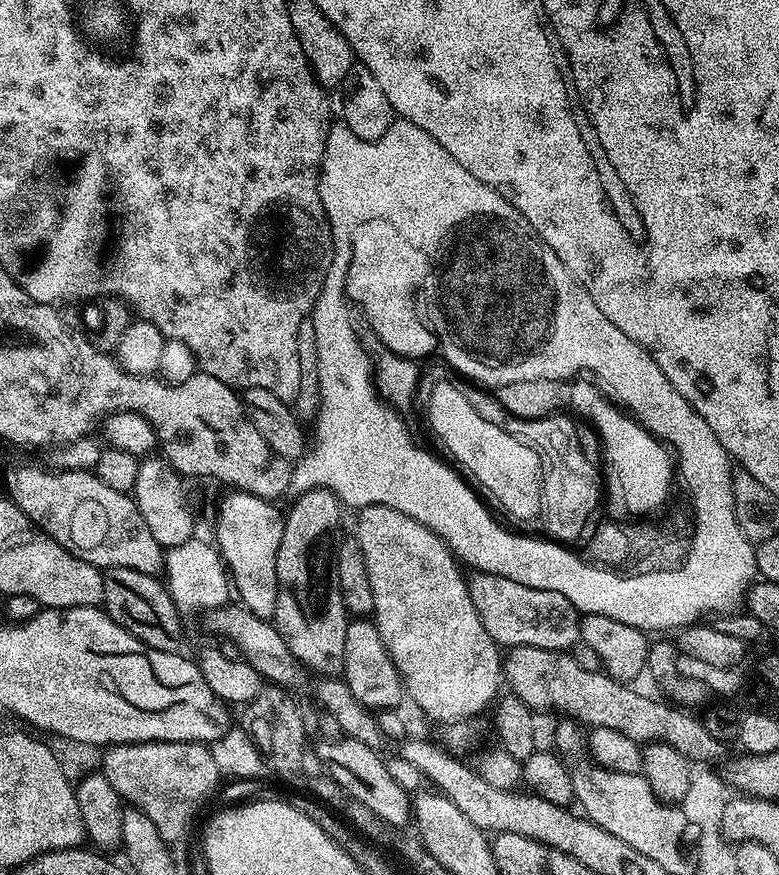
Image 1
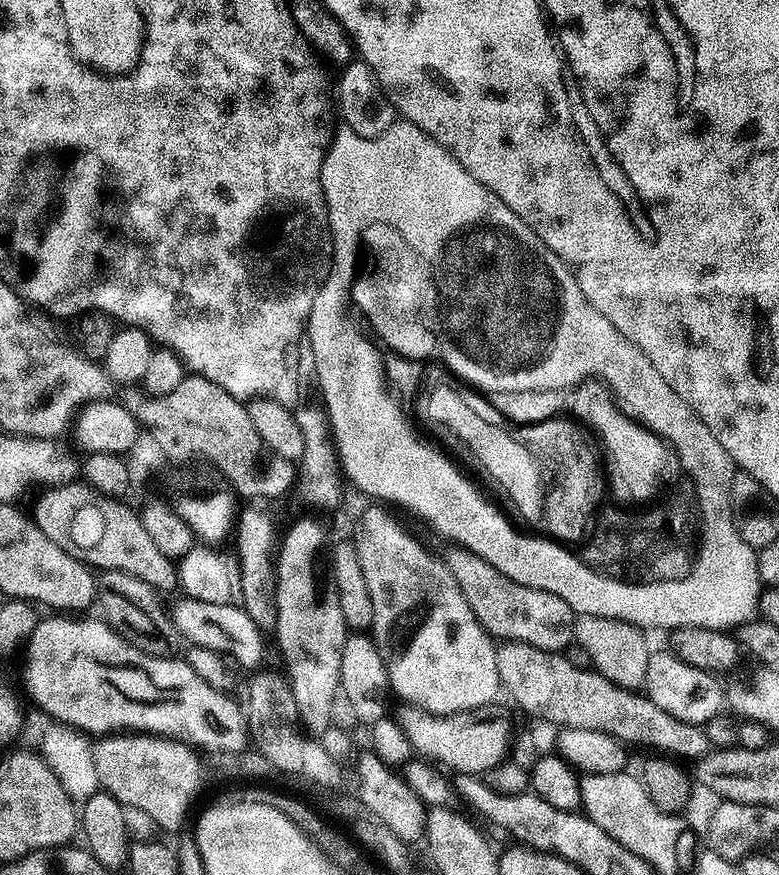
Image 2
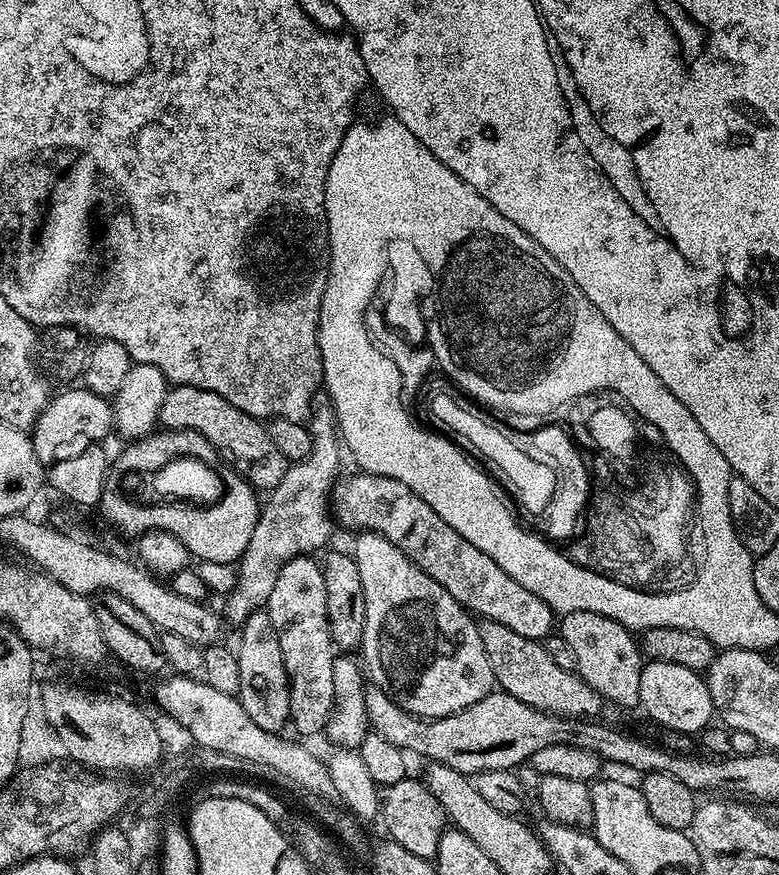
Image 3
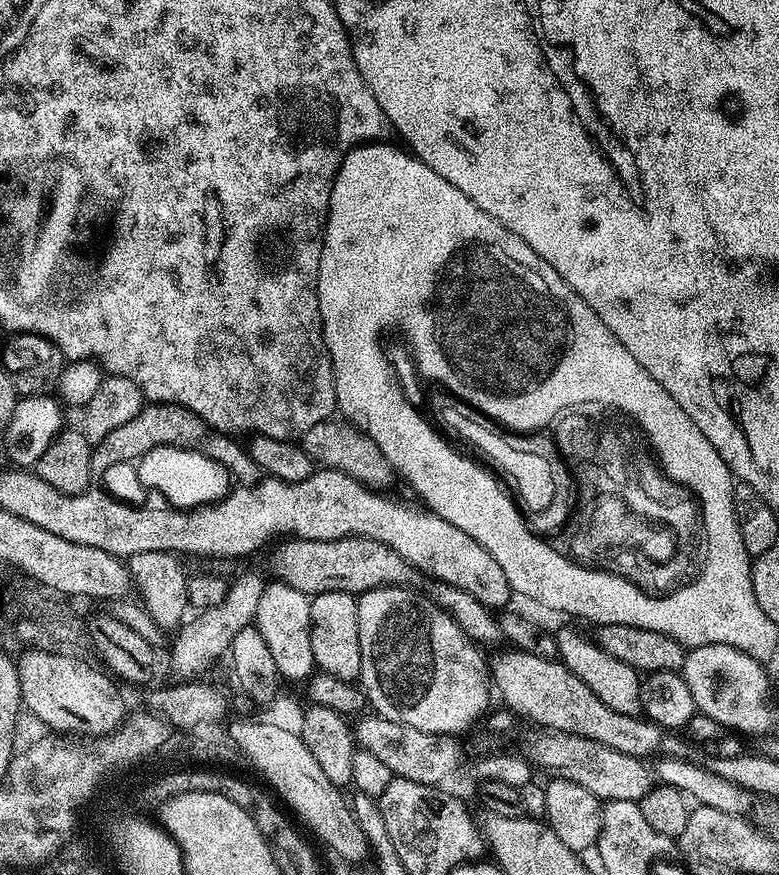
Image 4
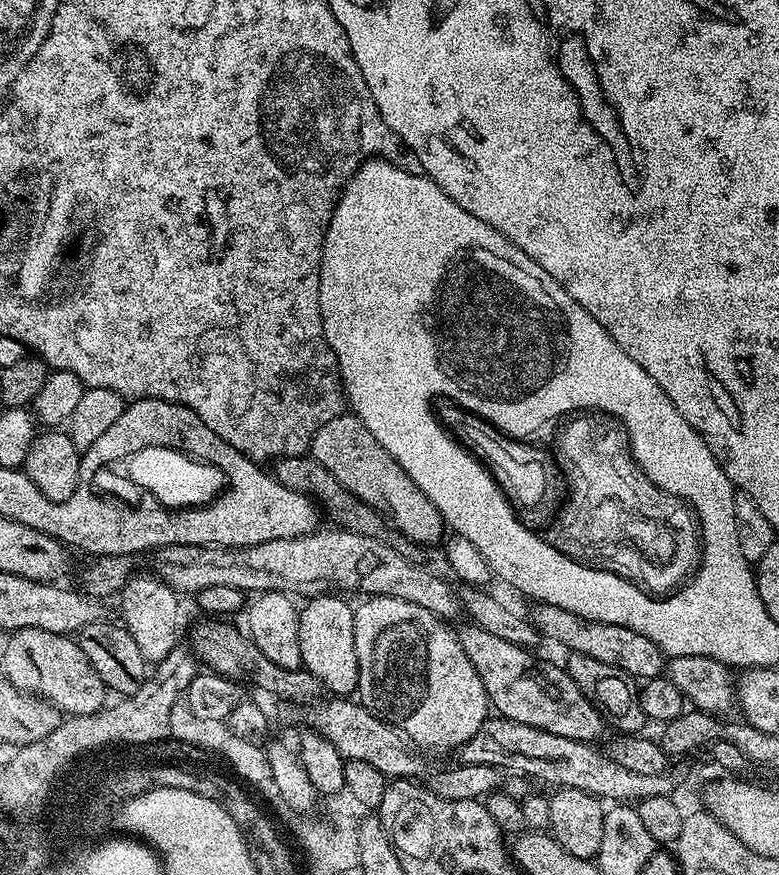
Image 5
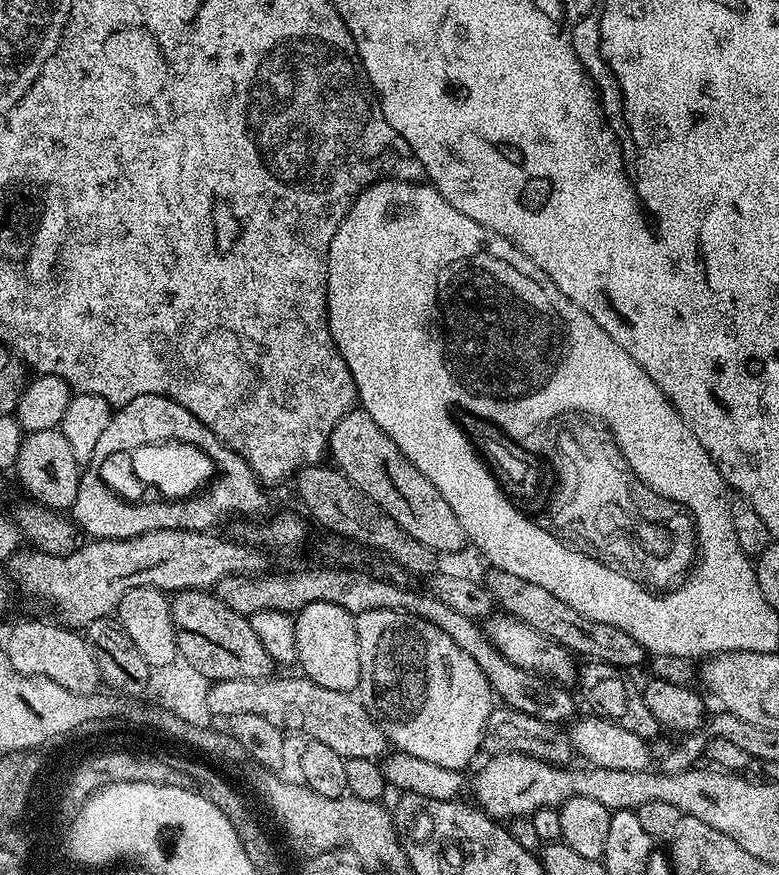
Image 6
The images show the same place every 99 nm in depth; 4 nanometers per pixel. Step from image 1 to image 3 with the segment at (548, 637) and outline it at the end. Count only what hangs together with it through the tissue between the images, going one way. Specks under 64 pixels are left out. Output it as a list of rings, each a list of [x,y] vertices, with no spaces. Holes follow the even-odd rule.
[[[355,474],[337,479],[330,493],[334,505],[334,520],[344,528],[356,528],[360,532],[377,532],[392,542],[406,554],[438,586],[446,586],[450,598],[454,598],[462,607],[467,608],[473,617],[502,622],[514,634],[541,642],[547,641],[554,632],[554,613],[552,607],[538,594],[526,590],[522,582],[514,582],[490,554],[478,550],[474,542],[466,542],[450,522],[442,522],[438,514],[410,486],[402,481],[385,476]]]

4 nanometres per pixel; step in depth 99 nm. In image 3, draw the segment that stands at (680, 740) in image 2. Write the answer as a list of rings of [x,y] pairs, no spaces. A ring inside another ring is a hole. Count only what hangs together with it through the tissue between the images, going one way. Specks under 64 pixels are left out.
[[[481,619],[478,625],[486,658],[490,658],[492,679],[499,691],[509,692],[539,712],[548,712],[552,716],[563,716],[570,720],[596,718],[606,708],[604,699],[581,676],[562,670],[562,666],[554,663],[554,658],[550,658],[547,647],[541,641],[522,638],[522,634],[514,634],[514,630],[502,626],[502,622]]]

